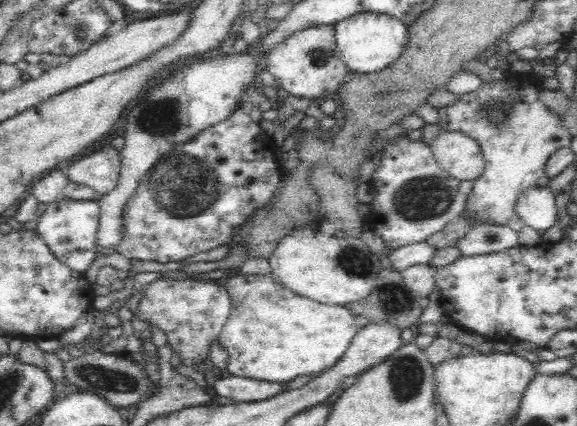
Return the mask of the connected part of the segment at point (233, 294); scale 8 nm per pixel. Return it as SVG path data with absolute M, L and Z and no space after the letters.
M236 273L228 276L225 284L230 297L230 315L216 342L226 349L226 368L230 374L271 383L285 383L296 376L317 374L333 364L350 346L359 331L355 317L345 305L328 306L314 300L306 300L290 292L288 287L274 274Z

